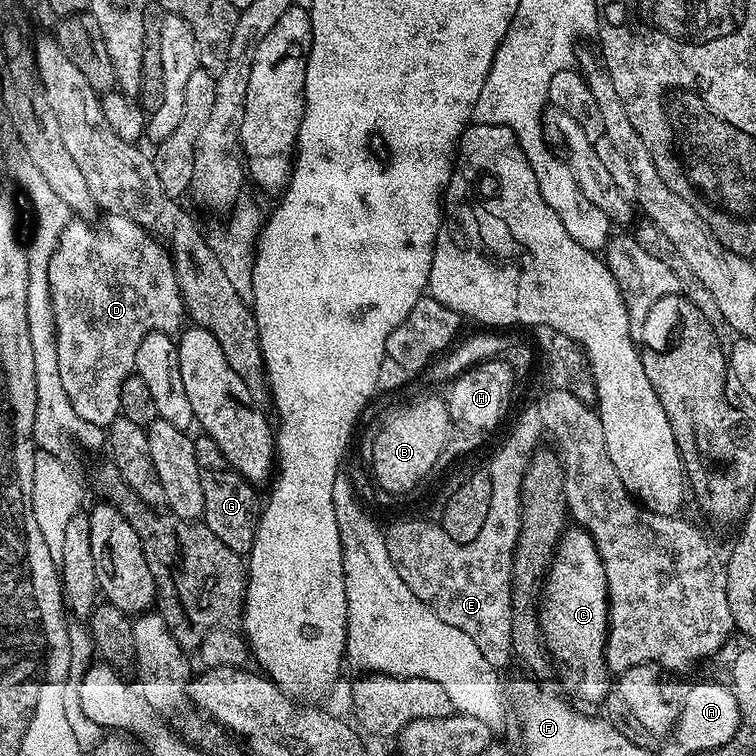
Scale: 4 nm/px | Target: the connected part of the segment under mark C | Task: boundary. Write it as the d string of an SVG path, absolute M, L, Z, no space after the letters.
M572 526L565 531L556 546L556 554L552 558L548 575L544 577L542 599L540 601L540 630L544 638L544 646L555 671L560 671L560 680L564 688L572 696L585 700L588 704L603 705L605 698L613 691L614 680L608 670L608 579L600 552L596 548L592 536L587 530Z

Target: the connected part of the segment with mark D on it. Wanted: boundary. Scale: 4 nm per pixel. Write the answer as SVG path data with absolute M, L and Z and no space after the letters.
M107 213L102 224L92 225L91 221L84 218L74 218L63 231L62 238L55 248L54 254L50 260L50 278L51 302L55 316L56 345L58 346L59 374L62 377L63 389L66 390L67 397L70 398L71 406L74 412L78 414L83 421L90 425L98 425L107 428L116 420L121 413L121 390L122 383L128 376L133 375L136 366L138 346L141 345L142 338L152 332L162 332L168 335L175 335L181 331L186 320L184 303L181 298L181 291L178 290L177 276L174 274L173 262L169 249L151 233L138 226L128 218L121 215Z

